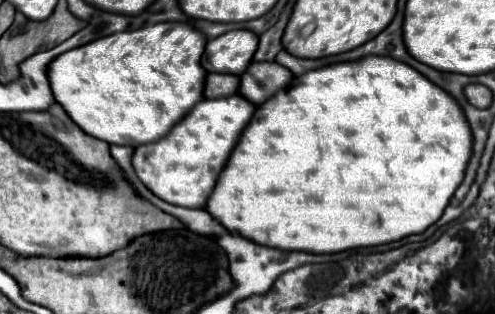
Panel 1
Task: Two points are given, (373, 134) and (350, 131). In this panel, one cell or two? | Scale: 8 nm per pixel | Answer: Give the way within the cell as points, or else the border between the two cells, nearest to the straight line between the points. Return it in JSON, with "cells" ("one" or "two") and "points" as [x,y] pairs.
{"cells":"one","points":[[361,128]]}

